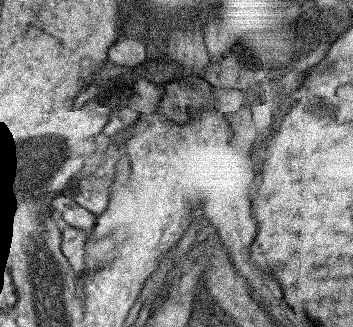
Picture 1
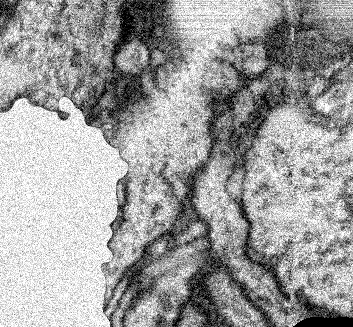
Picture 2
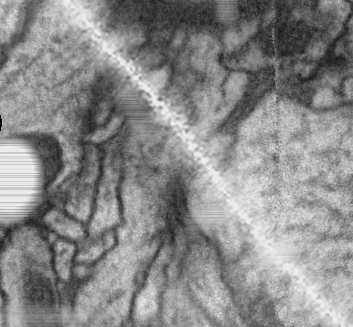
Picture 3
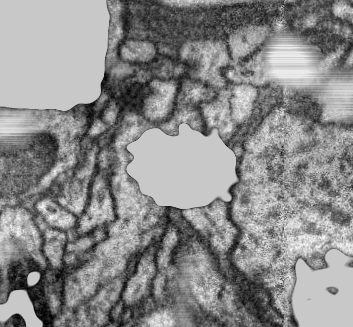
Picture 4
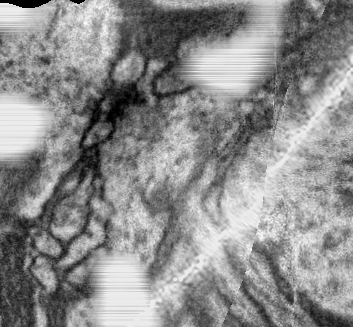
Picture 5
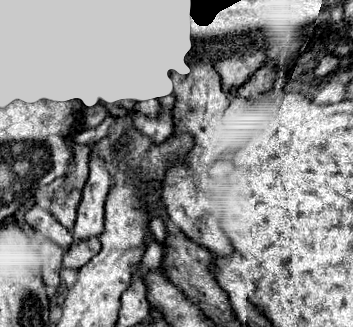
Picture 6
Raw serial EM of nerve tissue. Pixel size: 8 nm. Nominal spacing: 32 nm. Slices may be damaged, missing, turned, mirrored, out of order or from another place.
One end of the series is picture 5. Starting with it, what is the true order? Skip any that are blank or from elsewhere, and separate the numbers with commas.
5, 2, 1, 4, 3, 6

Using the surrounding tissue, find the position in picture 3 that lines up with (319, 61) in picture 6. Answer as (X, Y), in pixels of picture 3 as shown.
(300, 63)

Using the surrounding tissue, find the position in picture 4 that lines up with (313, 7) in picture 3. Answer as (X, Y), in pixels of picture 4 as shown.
(326, 17)

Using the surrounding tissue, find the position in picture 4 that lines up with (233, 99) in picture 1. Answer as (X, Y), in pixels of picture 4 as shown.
(249, 95)

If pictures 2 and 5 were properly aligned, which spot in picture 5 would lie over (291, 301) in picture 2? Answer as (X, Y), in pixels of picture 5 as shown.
(294, 305)

